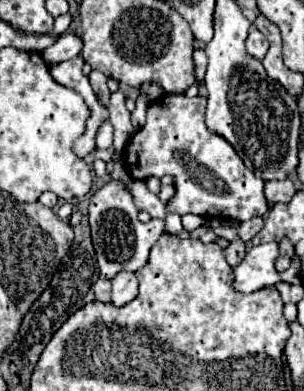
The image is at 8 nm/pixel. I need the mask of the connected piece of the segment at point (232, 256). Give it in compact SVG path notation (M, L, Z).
M232 241L232 243L224 249L224 253L226 253L228 265L230 265L230 267L236 267L236 265L240 265L240 261L244 259L246 243L242 243L242 241Z

